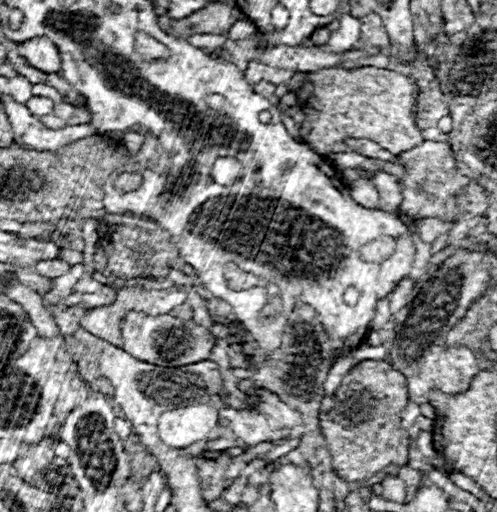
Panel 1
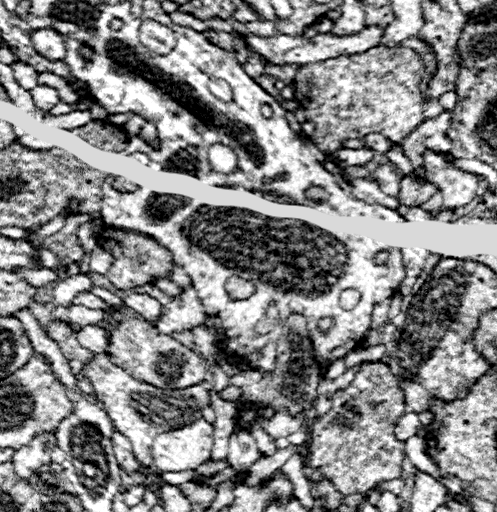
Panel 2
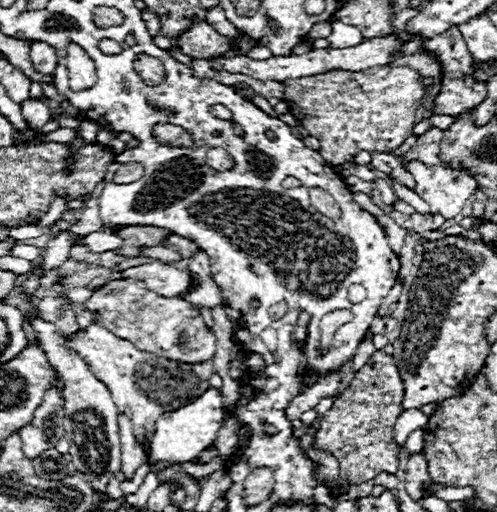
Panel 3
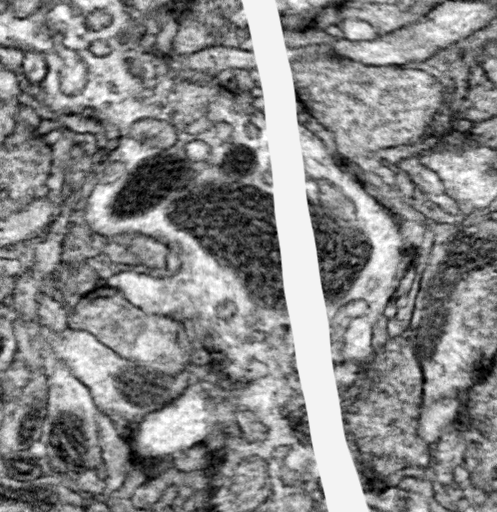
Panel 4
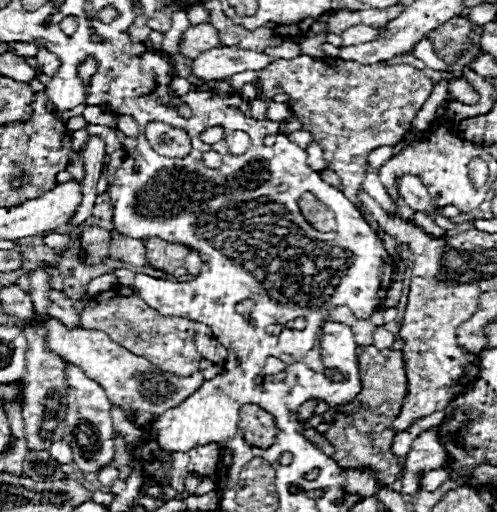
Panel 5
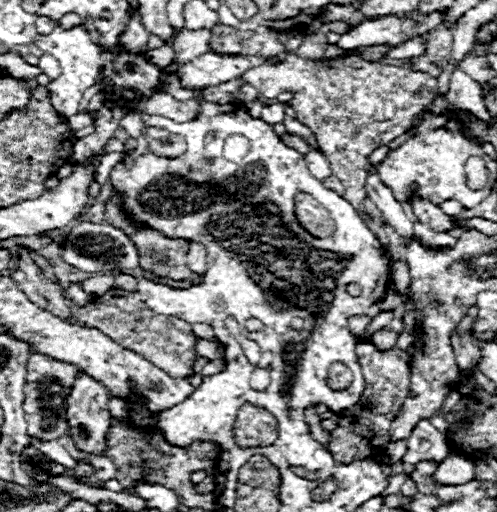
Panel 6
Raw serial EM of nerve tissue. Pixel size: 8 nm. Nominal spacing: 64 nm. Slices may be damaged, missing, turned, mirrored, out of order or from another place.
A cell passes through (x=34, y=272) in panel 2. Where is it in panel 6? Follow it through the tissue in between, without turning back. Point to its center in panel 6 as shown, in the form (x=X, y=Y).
(x=1, y=259)

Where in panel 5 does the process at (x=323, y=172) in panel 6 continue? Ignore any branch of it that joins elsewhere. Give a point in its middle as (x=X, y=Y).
(x=316, y=156)

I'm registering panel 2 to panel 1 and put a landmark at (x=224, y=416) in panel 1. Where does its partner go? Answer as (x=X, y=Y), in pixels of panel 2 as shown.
(x=219, y=437)

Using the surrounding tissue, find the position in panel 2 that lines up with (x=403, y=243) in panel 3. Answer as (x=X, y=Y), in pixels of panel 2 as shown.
(x=403, y=255)

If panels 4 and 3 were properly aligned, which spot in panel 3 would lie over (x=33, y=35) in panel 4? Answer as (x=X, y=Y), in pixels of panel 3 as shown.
(x=41, y=29)

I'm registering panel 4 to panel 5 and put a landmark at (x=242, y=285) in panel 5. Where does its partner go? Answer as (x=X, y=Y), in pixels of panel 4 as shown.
(x=224, y=285)

